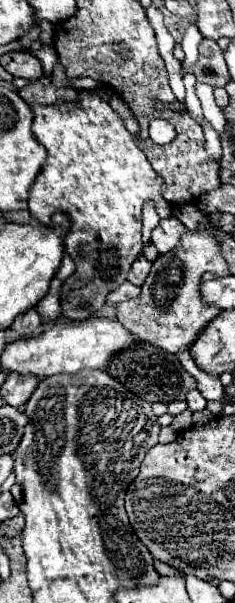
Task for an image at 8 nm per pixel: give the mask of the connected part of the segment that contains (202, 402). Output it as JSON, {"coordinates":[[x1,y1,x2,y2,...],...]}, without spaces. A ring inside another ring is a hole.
{"coordinates":[[193,389,193,391,187,393,187,403,189,403,189,409,191,411,201,411,201,409,205,409,207,399,197,389]]}

